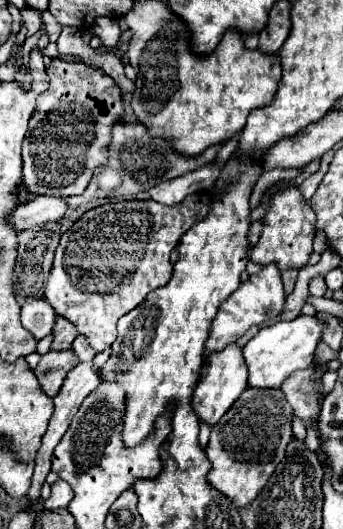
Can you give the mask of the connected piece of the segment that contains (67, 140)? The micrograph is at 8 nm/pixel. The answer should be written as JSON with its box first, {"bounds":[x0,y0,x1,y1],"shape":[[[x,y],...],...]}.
{"bounds":[22,59,126,195],"shape":[[[52,59],[46,71],[50,77],[48,89],[38,97],[38,107],[22,145],[22,185],[36,195],[80,195],[88,187],[92,171],[108,163],[112,125],[124,121],[126,115],[122,91],[110,75],[82,61]]]}

